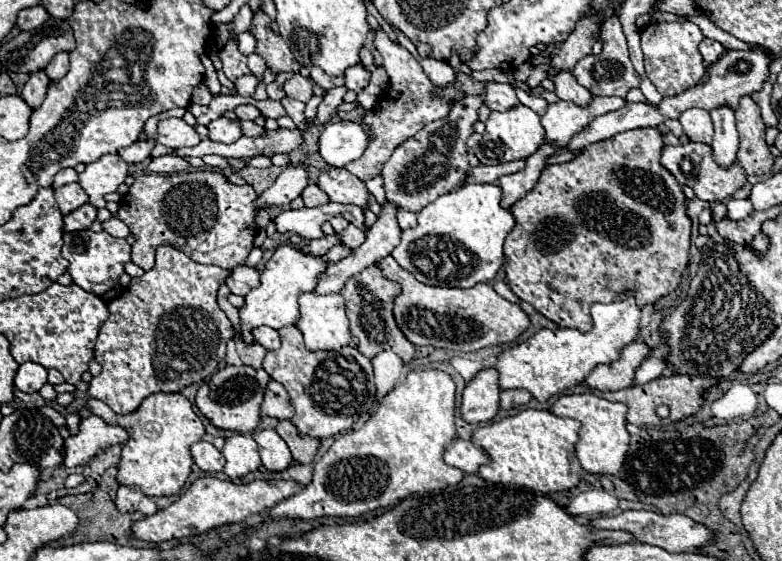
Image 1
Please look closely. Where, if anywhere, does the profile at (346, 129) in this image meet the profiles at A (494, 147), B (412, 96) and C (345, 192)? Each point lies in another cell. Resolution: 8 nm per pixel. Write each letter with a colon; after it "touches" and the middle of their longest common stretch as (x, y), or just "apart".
A: apart
B: touches (360, 156)
C: touches (336, 166)

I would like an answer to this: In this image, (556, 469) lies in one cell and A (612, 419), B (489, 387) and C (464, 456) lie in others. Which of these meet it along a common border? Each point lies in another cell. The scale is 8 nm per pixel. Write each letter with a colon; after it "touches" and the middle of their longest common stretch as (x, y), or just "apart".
A: touches (578, 434)
B: touches (486, 422)
C: touches (483, 452)

